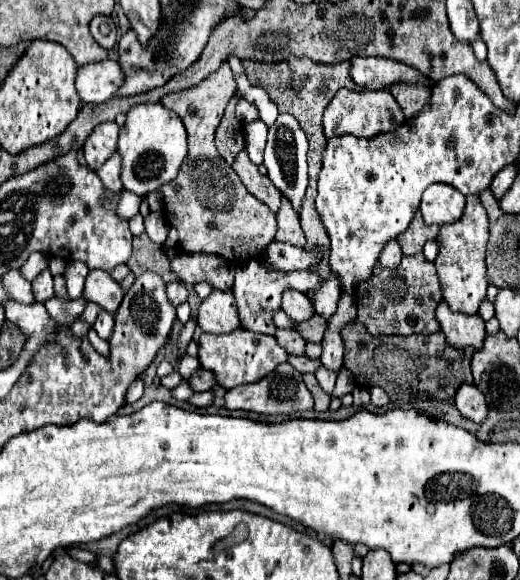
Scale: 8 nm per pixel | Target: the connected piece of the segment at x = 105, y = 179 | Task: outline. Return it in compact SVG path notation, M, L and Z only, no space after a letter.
M117 152L97 170L97 176L105 186L105 196L113 196L123 190L119 180L119 170L121 170L121 156L117 156Z

